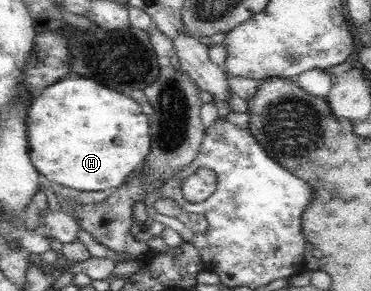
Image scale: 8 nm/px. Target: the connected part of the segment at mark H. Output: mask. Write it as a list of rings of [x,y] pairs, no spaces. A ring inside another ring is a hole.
[[[69,74],[61,78],[61,80],[51,83],[47,88],[42,90],[41,94],[37,94],[37,96],[33,98],[29,113],[27,114],[27,141],[29,141],[31,162],[33,162],[33,166],[37,168],[37,171],[40,172],[43,179],[46,178],[57,186],[87,192],[106,191],[109,193],[111,190],[120,187],[121,184],[126,182],[127,176],[129,176],[137,166],[146,162],[147,155],[151,150],[149,119],[148,116],[141,111],[141,104],[135,102],[133,98],[127,98],[127,96],[121,94],[121,92],[115,92],[115,90],[111,90],[111,88],[101,86],[101,84],[95,82],[93,78],[81,78],[81,76],[75,76],[75,74]]]

